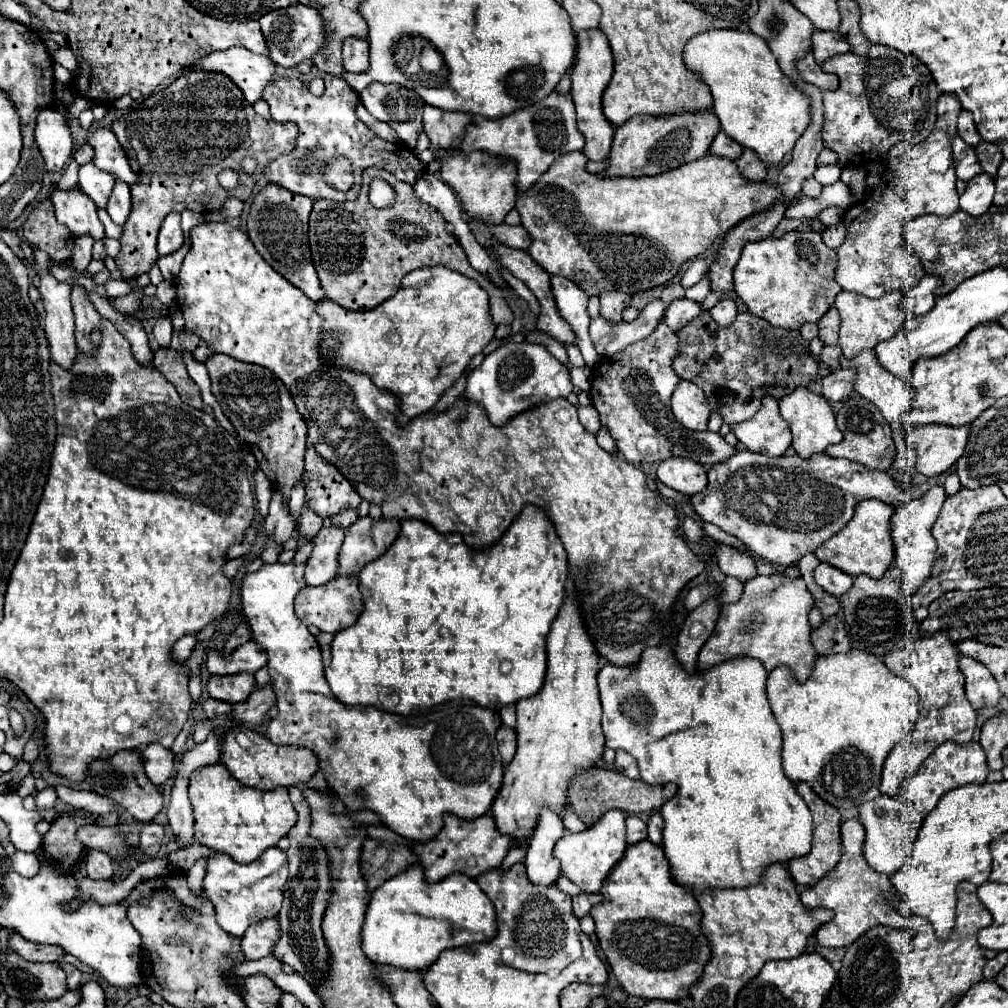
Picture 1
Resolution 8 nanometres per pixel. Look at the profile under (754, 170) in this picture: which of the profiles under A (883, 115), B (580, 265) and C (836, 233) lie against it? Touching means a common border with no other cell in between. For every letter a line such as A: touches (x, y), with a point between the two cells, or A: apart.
A: apart
B: touches (745, 177)
C: apart

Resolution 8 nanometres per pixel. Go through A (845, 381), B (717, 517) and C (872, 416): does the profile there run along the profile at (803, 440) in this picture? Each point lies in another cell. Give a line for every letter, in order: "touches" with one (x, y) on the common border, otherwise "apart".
A: touches (825, 397)
B: touches (811, 455)
C: touches (840, 431)

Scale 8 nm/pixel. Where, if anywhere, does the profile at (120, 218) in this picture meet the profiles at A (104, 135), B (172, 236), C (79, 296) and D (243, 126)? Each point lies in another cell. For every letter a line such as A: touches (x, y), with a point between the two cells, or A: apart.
A: touches (123, 181)
B: apart
C: apart
D: touches (130, 208)

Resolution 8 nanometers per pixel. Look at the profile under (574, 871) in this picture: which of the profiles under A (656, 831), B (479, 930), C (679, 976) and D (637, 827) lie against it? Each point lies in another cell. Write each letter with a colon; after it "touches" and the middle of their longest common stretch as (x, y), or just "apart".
A: apart
B: apart
C: touches (612, 868)
D: touches (625, 830)

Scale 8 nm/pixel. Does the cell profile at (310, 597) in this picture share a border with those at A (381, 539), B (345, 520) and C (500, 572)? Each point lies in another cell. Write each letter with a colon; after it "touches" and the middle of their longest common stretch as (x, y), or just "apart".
A: touches (347, 576)
B: apart
C: touches (358, 612)

